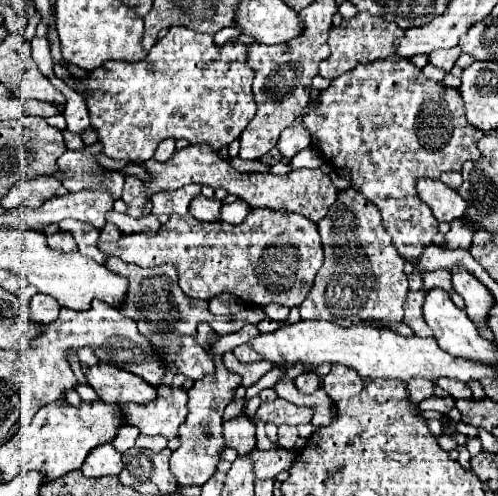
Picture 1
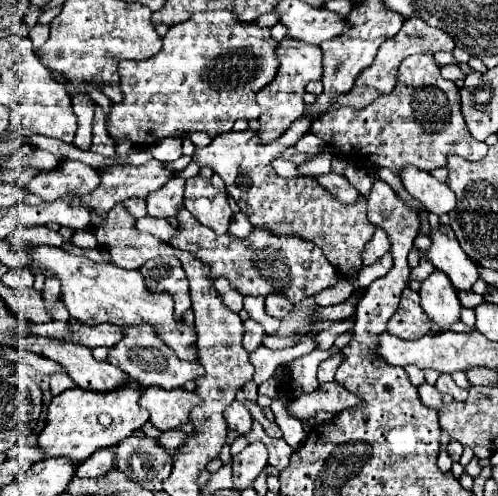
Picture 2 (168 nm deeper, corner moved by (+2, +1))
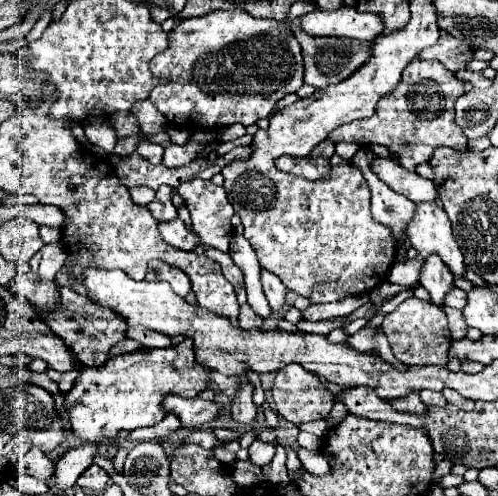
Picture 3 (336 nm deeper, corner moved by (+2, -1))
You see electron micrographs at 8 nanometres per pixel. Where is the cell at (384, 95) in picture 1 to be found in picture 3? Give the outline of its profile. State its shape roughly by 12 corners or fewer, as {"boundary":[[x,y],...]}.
{"boundary":[[410,62],[368,120],[326,140],[382,144],[406,170],[440,146],[468,152],[454,120],[464,82]]}

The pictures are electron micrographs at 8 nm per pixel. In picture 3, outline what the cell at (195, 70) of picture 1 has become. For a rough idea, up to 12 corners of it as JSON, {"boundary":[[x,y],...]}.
{"boundary":[[178,22],[148,100],[190,132],[250,126],[302,86],[292,28]]}

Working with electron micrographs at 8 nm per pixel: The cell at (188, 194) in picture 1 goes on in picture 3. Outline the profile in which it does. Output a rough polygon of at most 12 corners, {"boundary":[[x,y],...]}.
{"boundary":[[160,186],[148,210],[158,222],[178,216],[170,186]]}

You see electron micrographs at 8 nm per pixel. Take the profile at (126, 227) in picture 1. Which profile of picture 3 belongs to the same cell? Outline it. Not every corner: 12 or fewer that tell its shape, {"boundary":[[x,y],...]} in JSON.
{"boundary":[[178,218],[158,224],[164,242],[194,250],[196,236]]}

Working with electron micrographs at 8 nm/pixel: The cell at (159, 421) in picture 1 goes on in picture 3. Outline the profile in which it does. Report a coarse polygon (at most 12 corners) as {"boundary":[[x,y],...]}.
{"boundary":[[166,394],[162,406],[182,428],[196,428],[220,414],[220,404]]}

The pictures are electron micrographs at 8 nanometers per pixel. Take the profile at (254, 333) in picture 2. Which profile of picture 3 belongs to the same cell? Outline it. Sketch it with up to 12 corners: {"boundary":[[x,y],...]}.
{"boundary":[[248,304],[240,306],[240,326],[244,330],[262,328],[264,320]]}

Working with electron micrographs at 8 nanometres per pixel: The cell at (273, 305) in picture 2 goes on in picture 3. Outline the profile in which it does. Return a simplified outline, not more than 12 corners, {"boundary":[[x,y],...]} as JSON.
{"boundary":[[262,268],[262,288],[274,312],[284,310],[288,288]]}

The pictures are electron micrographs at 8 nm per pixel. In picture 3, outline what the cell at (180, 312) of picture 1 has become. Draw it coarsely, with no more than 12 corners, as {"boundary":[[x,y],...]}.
{"boundary":[[160,264],[166,272],[162,280],[172,284],[178,296],[186,298],[190,292],[188,276],[182,270]]}

